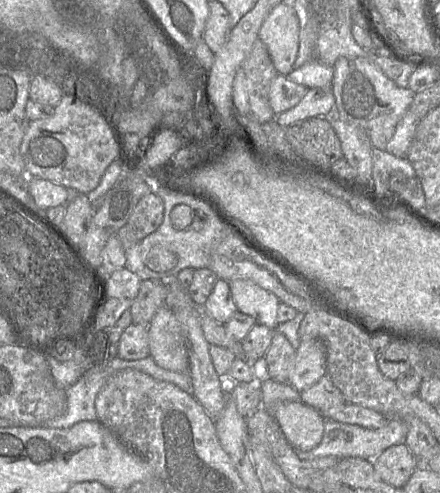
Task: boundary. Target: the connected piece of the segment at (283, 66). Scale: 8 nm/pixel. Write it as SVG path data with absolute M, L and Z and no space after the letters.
M282 2L271 9L260 28L258 38L266 46L276 71L283 76L293 70L299 28L295 10Z

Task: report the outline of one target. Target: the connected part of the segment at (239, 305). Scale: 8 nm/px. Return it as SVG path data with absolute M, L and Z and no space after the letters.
M249 279L228 281L237 311L249 315L256 323L273 330L279 325L277 311L279 299Z

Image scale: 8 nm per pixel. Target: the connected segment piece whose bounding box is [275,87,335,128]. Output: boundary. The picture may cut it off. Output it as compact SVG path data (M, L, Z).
M311 88L291 109L276 116L276 121L283 127L312 117L324 117L335 110L335 97L332 88Z

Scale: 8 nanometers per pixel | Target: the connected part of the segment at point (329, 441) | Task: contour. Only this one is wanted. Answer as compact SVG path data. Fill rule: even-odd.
M387 417L385 426L377 429L365 428L355 424L338 422L331 418L324 418L324 430L320 442L310 451L298 451L300 459L314 459L325 456L338 458L356 457L373 461L387 448L403 442L407 433L407 424L399 417Z

